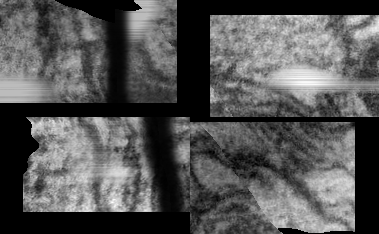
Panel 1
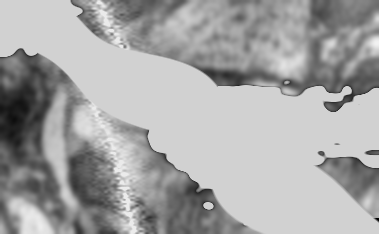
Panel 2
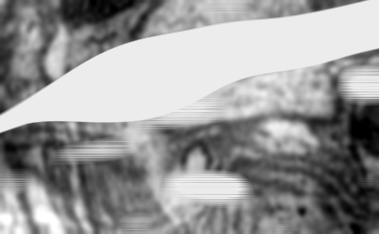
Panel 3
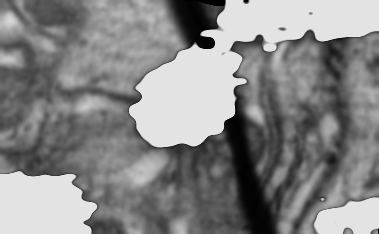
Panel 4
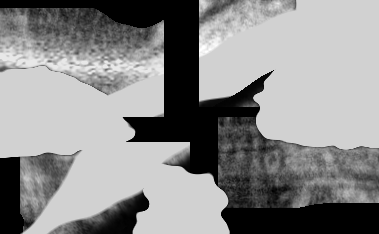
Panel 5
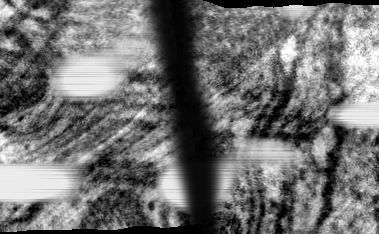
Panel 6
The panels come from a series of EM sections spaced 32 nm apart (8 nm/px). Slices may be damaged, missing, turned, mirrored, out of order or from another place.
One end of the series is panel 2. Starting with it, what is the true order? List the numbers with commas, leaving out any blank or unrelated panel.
2, 3, 5, 4, 6, 1

